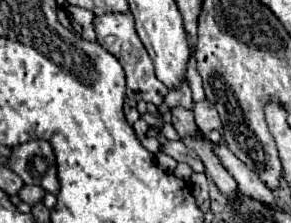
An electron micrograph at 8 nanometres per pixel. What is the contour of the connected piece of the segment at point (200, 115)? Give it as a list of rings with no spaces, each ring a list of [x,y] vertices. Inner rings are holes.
[[[207,99],[195,103],[195,105],[193,105],[193,113],[195,113],[195,123],[197,123],[197,127],[199,127],[205,135],[207,135],[209,131],[213,131],[213,129],[221,129],[219,113],[217,113],[215,105],[209,103]]]

